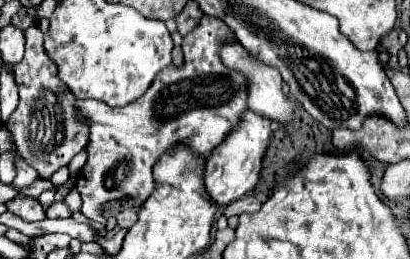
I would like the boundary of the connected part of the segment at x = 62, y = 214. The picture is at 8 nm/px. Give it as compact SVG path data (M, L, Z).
M53 202L51 206L47 206L47 218L69 218L71 210L65 202Z

